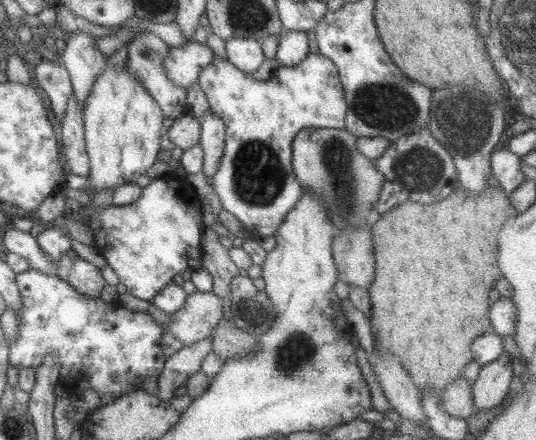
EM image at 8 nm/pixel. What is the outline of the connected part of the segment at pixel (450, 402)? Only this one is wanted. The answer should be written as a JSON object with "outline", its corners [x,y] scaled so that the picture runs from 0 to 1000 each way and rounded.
{"outline":[[[864,859],[840,868],[821,898],[825,927],[834,943],[869,955],[888,936],[879,875]]]}

